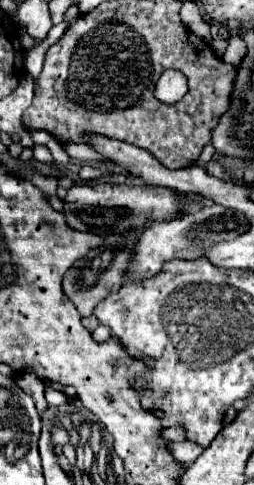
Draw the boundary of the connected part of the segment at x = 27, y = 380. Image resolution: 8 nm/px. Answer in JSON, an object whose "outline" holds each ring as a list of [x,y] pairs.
{"outline":[[[22,373],[16,381],[20,383],[22,391],[28,393],[28,395],[34,399],[36,409],[38,409],[40,413],[44,413],[46,407],[48,407],[48,403],[46,403],[46,399],[44,399],[44,383],[40,383],[40,379],[36,377],[36,373]]]}

